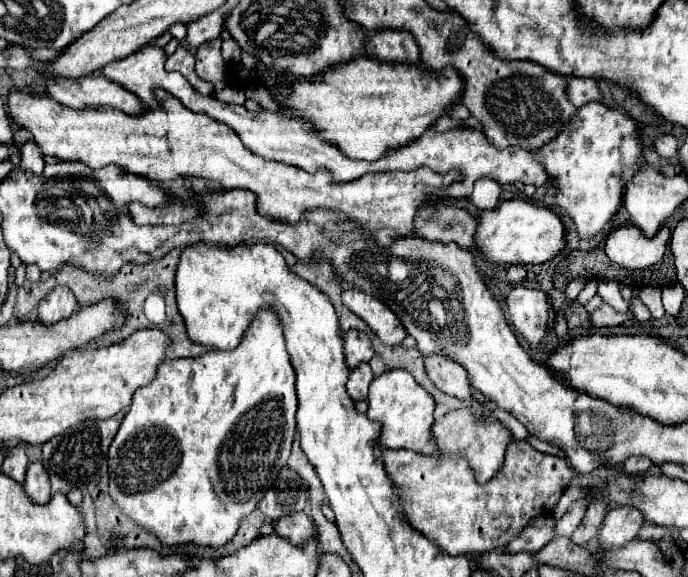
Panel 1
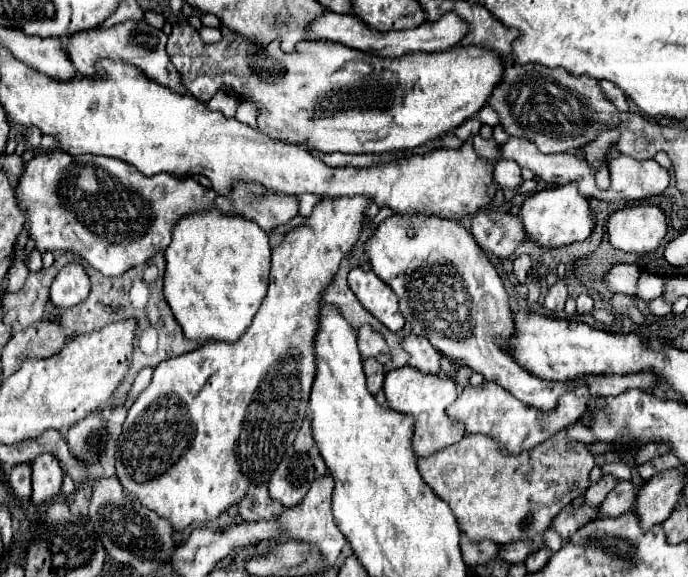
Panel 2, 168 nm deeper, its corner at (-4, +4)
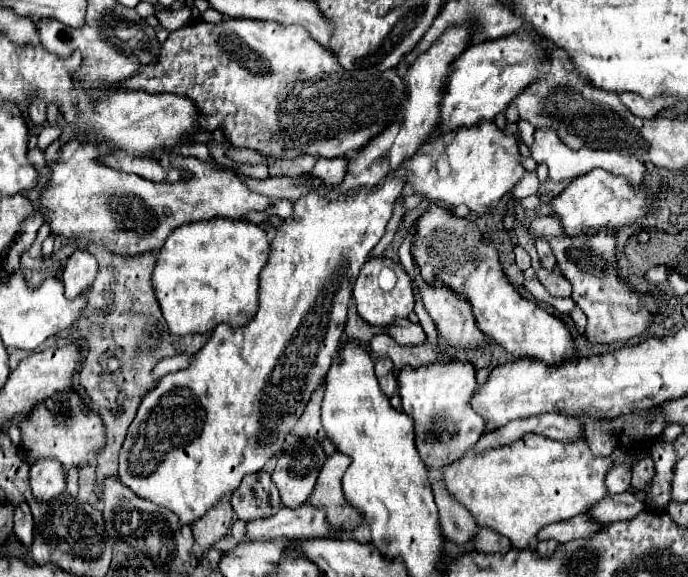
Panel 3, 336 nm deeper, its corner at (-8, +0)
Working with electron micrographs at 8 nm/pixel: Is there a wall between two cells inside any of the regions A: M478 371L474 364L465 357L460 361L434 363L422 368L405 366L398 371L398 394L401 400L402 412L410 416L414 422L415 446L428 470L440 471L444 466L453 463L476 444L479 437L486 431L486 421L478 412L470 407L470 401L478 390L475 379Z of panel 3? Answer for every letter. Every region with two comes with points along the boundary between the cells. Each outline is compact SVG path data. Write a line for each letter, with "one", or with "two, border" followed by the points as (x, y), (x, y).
A: one

